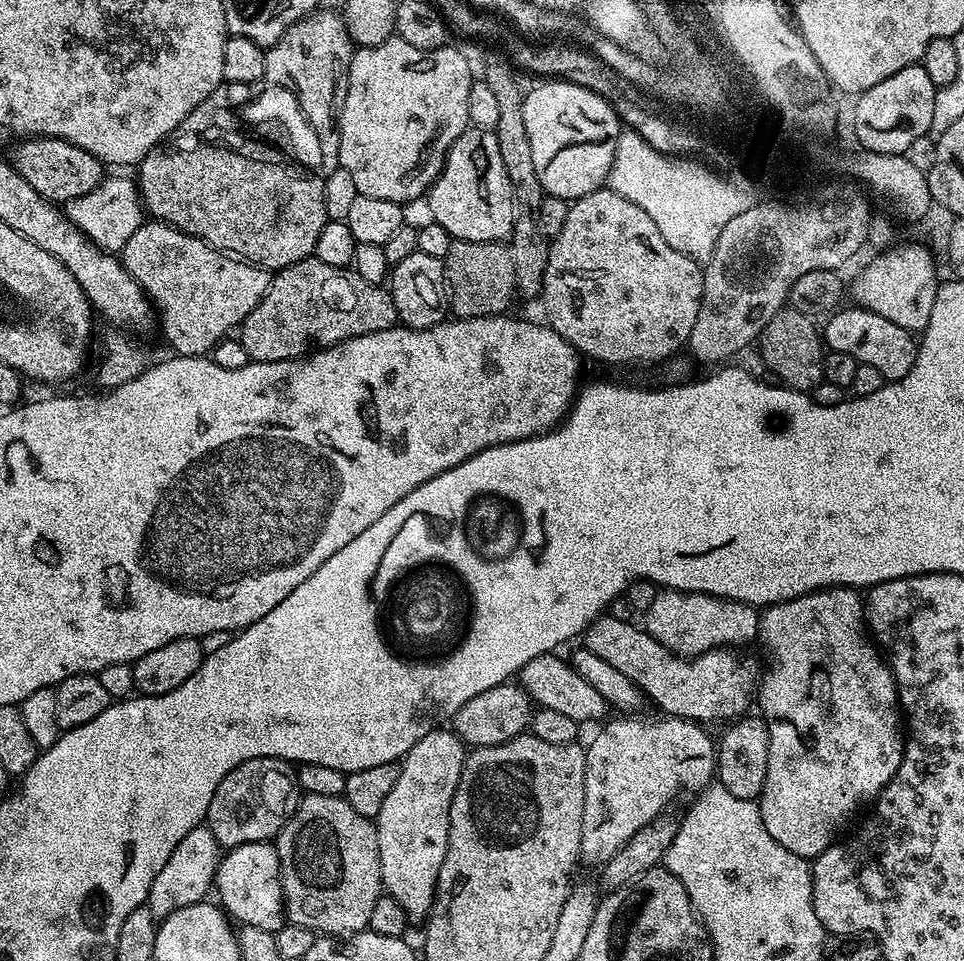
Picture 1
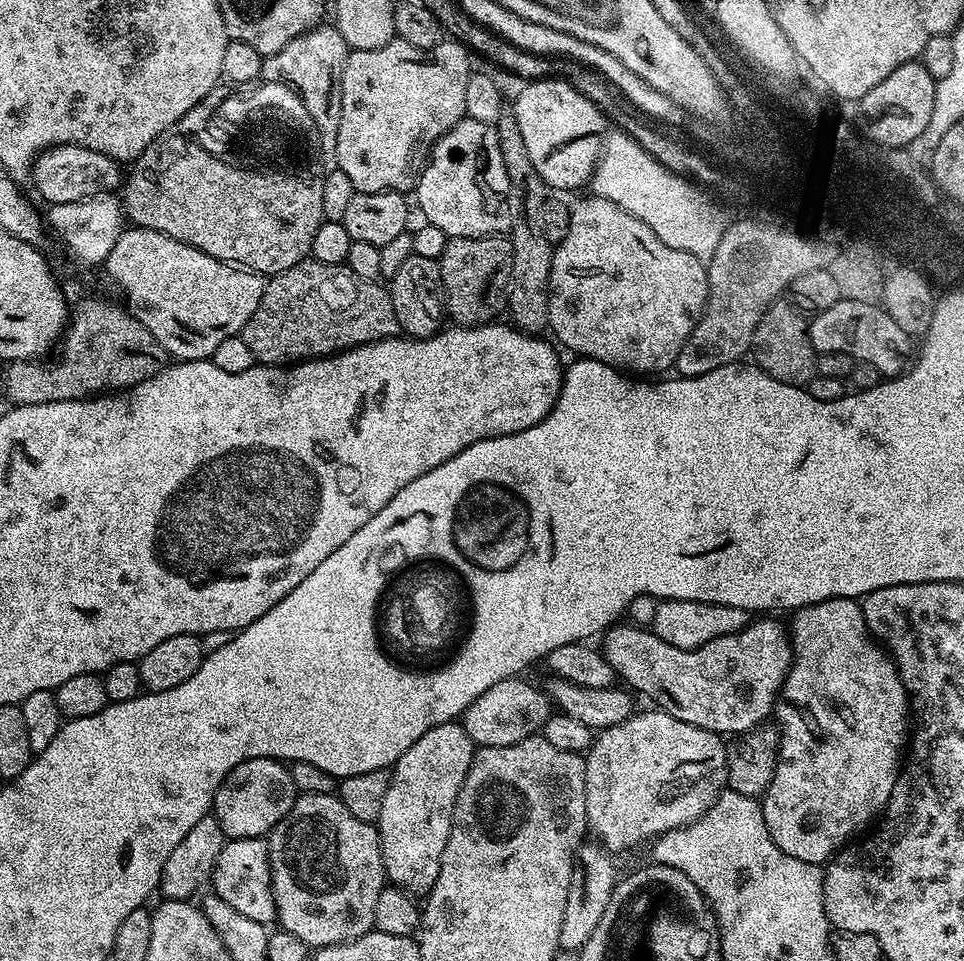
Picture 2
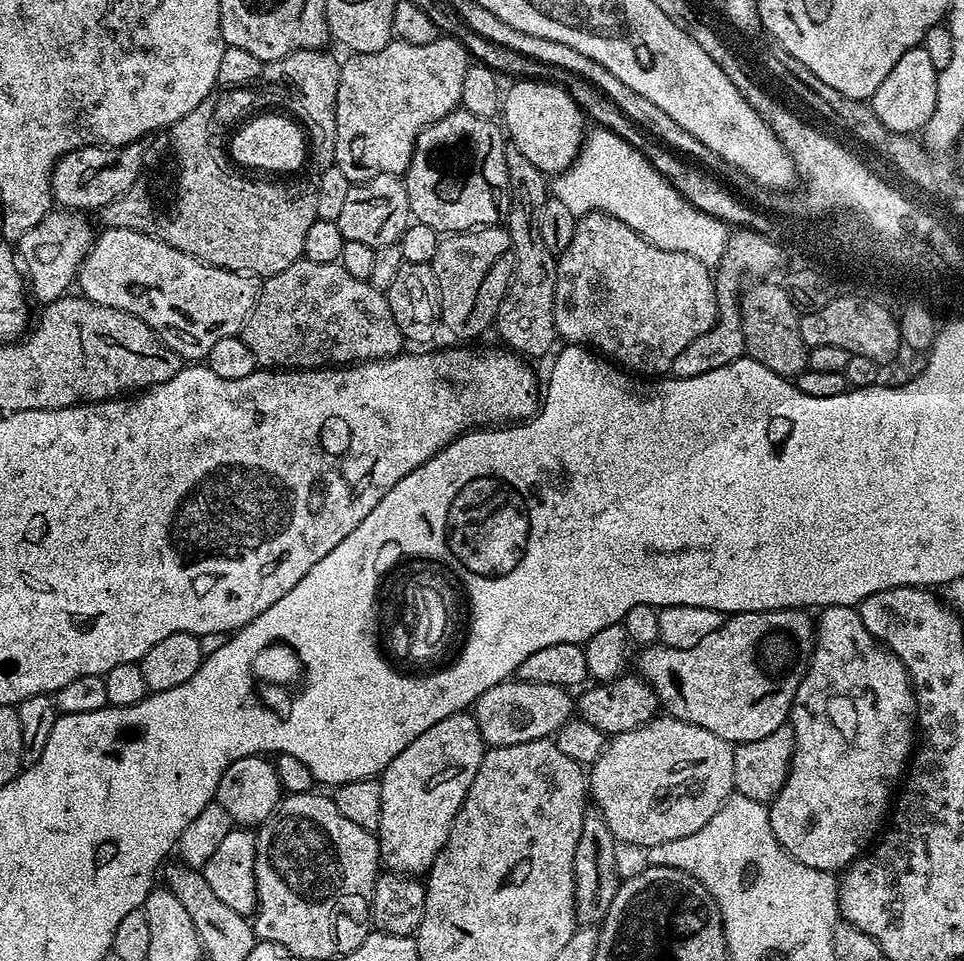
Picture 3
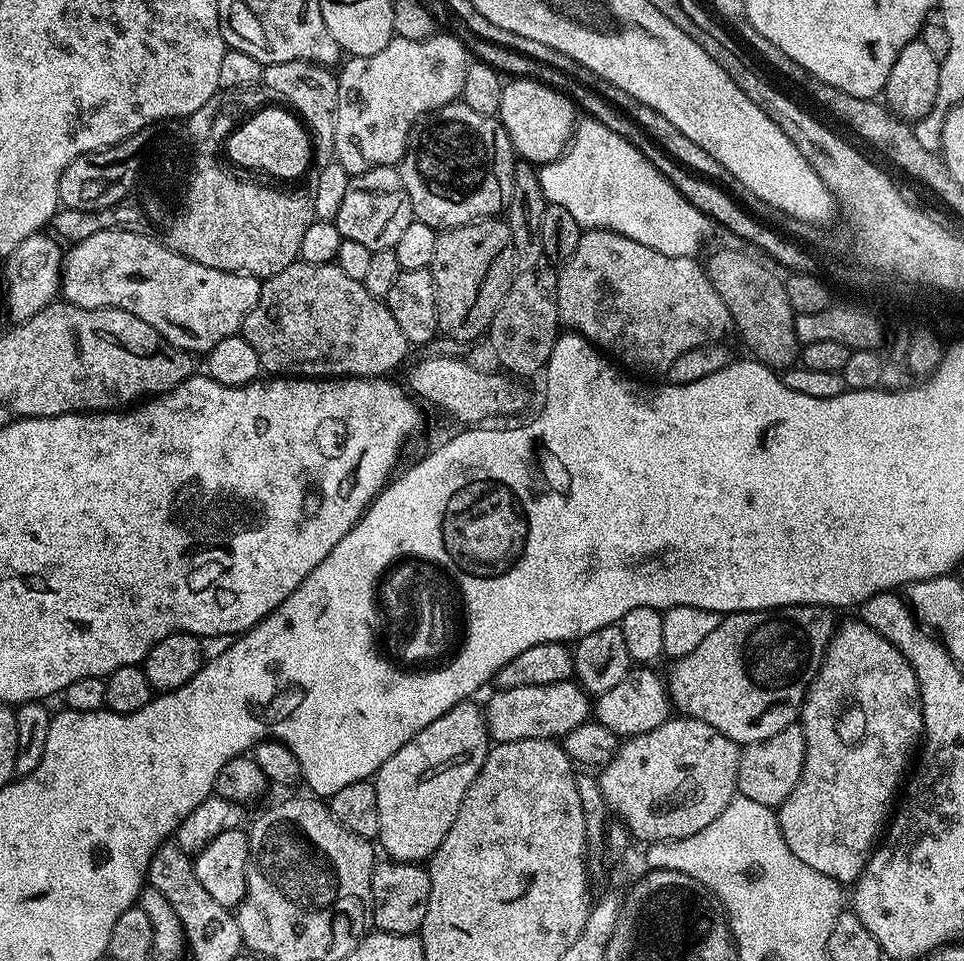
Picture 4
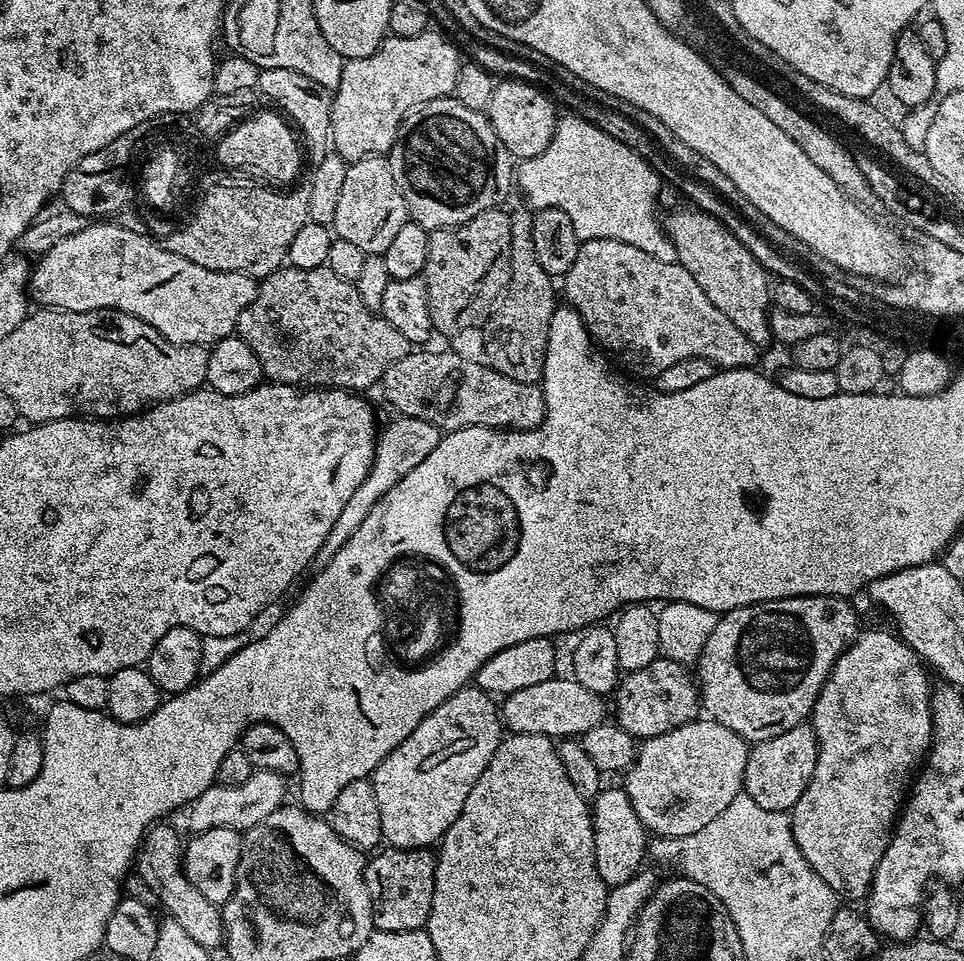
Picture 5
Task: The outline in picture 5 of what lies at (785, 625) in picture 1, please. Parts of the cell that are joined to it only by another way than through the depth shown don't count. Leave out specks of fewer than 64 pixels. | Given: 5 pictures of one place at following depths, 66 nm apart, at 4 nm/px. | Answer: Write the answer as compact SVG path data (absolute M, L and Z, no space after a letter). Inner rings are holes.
M864 630L836 659L832 674L822 686L820 697L812 708L810 723L816 731L816 743L818 745L816 769L810 778L808 789L804 791L802 798L798 798L796 805L791 808L790 819L794 842L798 846L798 850L802 850L802 858L806 858L806 862L810 862L810 866L818 874L818 878L822 878L822 882L826 882L826 886L830 886L830 890L834 890L837 897L849 896L852 900L858 899L859 896L860 899L867 897L868 889L872 887L872 874L876 871L878 862L888 845L893 827L898 819L898 813L902 808L902 801L906 796L906 789L910 784L910 777L917 771L918 765L925 759L926 753L929 751L932 738L932 705L930 703L928 676L930 677L929 669L920 659L920 655L906 641L901 640L895 631L868 632L868 630Z

